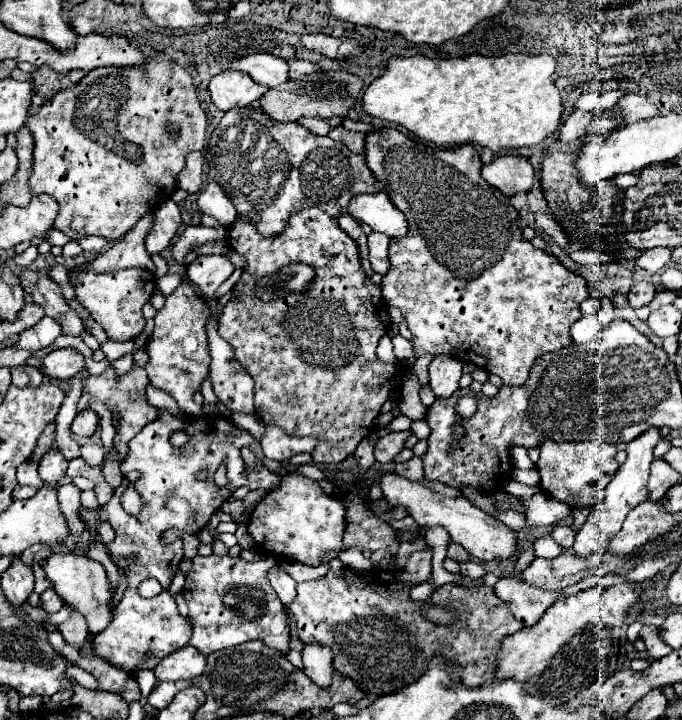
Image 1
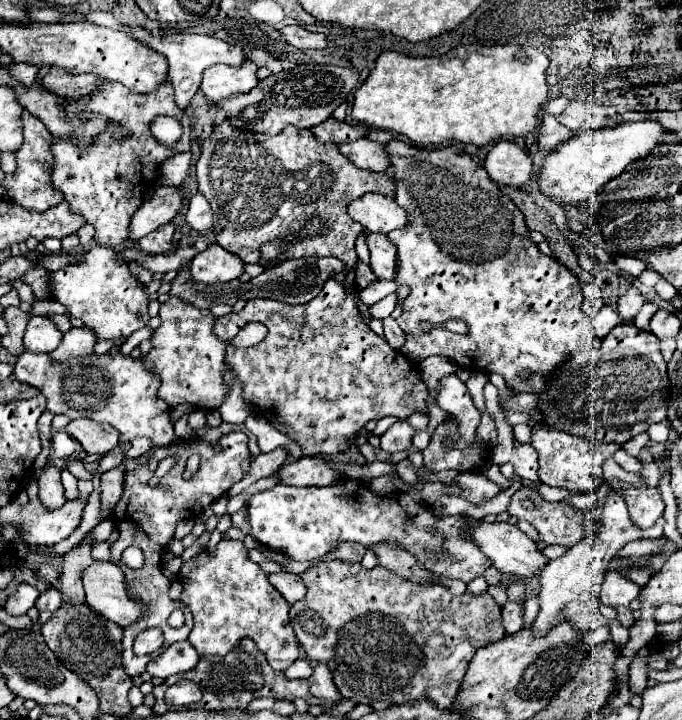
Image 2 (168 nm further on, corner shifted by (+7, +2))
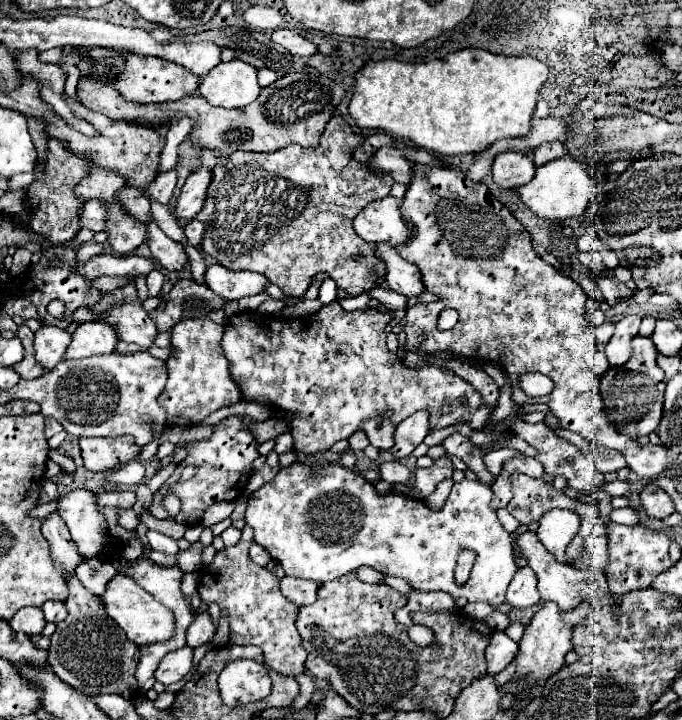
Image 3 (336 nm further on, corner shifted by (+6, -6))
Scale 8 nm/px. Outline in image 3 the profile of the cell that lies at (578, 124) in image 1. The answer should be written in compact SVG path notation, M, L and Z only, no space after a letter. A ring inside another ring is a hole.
M560 140L546 142L546 144L538 146L538 148L534 148L532 152L534 152L534 164L536 164L536 166L542 166L542 164L546 164L546 162L550 162L550 160L556 160L558 156L566 156L566 154L568 154L566 146L564 146Z

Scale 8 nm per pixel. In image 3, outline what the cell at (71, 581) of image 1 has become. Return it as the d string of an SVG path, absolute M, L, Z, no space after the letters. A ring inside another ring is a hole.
M116 574L106 584L106 590L100 596L100 600L106 608L106 614L126 632L128 640L132 640L134 644L142 646L142 644L162 642L162 640L168 640L172 636L172 630L174 630L172 612L166 606L162 606L160 602L156 602L140 584L130 580L126 574Z

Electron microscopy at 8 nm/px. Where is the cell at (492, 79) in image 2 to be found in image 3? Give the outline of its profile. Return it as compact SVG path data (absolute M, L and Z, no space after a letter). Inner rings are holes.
M458 50L444 60L428 64L406 64L398 60L370 60L354 78L354 94L348 106L356 126L382 130L392 138L410 140L416 148L434 154L478 154L500 138L526 136L536 110L542 84L548 78L548 66L532 56L500 56L486 50Z

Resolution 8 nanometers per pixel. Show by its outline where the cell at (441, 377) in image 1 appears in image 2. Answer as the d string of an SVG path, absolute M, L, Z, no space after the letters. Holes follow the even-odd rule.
M455 374L445 376L441 380L441 384L443 384L443 388L437 398L439 408L443 408L445 412L449 412L455 418L455 422L459 426L459 434L467 444L477 444L475 428L481 420L481 414L475 408L467 386Z

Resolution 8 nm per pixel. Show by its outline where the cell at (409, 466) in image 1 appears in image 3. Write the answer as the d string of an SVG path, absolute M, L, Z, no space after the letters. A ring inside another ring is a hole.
M384 462L380 466L380 474L382 474L382 480L390 482L390 484L406 484L410 480L410 470L402 464L402 462Z

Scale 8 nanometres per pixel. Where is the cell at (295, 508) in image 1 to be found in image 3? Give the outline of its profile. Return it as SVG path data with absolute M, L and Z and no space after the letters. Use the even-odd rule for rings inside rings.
M292 464L282 468L274 480L258 488L248 498L246 524L254 530L254 542L268 550L268 554L278 560L286 576L314 580L318 584L340 578L348 572L358 570L358 566L370 566L378 572L398 576L406 580L412 588L418 590L442 590L452 598L464 596L470 602L490 602L494 606L504 602L506 588L516 574L518 566L514 560L512 534L508 534L492 508L492 486L482 484L480 480L462 480L454 484L454 490L446 498L442 510L430 510L422 500L410 496L388 492L378 494L376 488L362 478L356 470L346 470L340 464L326 466L318 478L310 478L310 466ZM462 550L476 552L476 562L470 574L470 580L464 586L456 586L454 568L458 554Z

